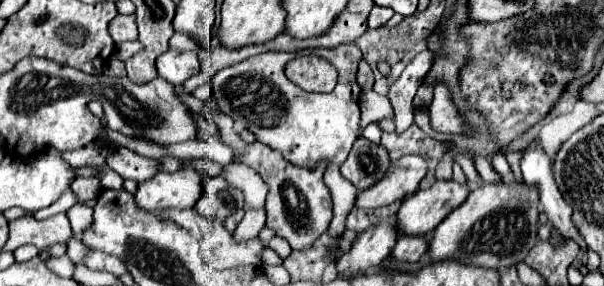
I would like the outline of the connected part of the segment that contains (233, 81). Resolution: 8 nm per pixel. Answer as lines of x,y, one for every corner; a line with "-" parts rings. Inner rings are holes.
339,44
337,48
307,48
291,54
269,50
251,56
235,66
219,70
211,80
213,98
217,100
219,112
231,116
233,120
243,122
243,126
251,130
259,142
281,152
281,156
287,162
297,166
317,166
319,162
327,160
325,184
329,186
333,196
333,220
329,226
333,242
329,246
339,244
339,236
345,230
345,216
351,212
357,194
355,186
341,176
339,168
345,162
361,126
359,110
361,88
357,84
359,62
361,50
355,44
-
305,54
321,56
337,68
339,80
335,92
331,94
305,92
285,76
285,64

